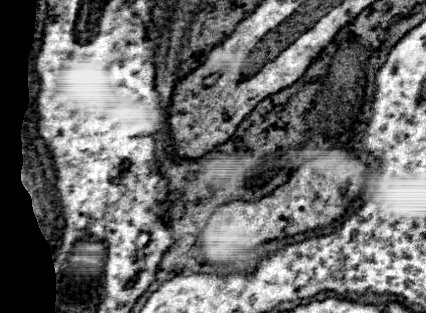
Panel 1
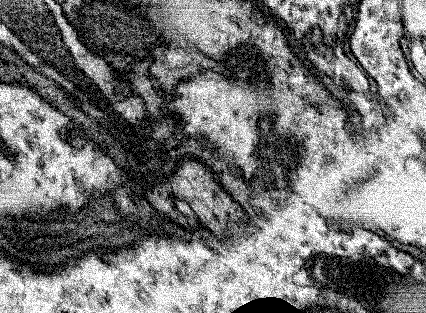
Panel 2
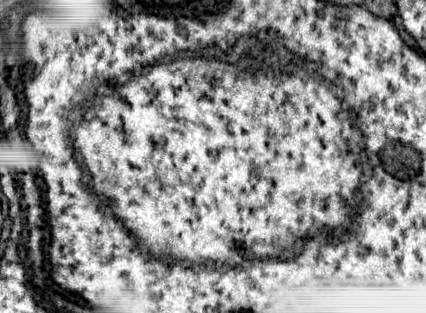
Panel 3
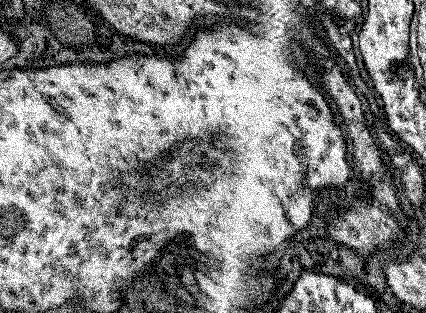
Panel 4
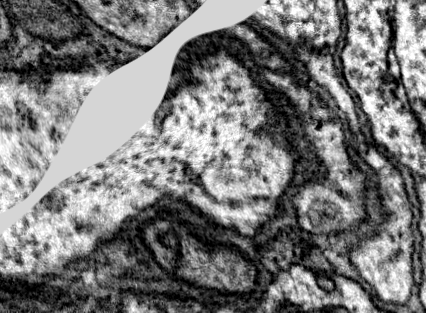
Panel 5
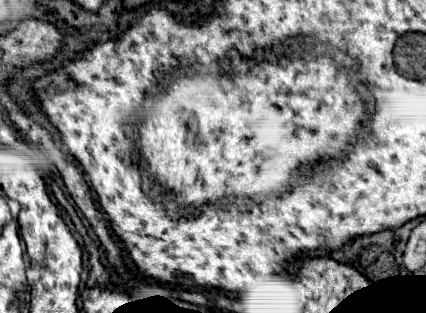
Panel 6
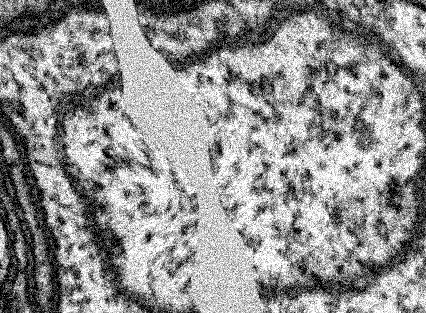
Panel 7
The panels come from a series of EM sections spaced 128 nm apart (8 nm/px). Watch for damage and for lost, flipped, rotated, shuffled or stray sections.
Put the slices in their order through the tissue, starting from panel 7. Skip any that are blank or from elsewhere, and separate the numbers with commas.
7, 3, 6, 4, 5, 2, 1

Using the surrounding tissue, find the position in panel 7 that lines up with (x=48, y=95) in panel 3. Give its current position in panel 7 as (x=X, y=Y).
(x=53, y=133)

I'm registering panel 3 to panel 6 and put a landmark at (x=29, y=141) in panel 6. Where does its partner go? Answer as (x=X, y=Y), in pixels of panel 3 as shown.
(x=6, y=115)

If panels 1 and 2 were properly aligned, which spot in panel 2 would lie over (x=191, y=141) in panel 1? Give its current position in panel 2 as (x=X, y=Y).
(x=199, y=181)

